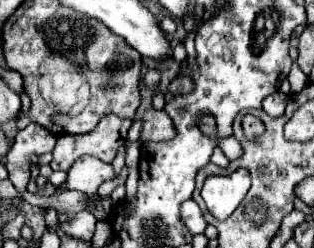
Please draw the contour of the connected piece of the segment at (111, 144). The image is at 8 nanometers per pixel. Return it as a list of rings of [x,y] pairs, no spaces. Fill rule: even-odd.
[[[107,115],[95,129],[99,135],[57,137],[51,169],[67,171],[81,155],[93,155],[101,161],[111,163],[117,155],[117,149],[125,143],[131,123],[133,123],[131,119],[119,119],[115,115]]]

